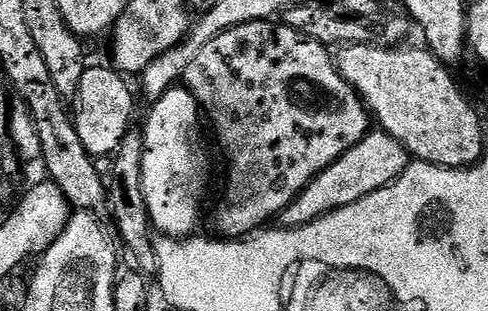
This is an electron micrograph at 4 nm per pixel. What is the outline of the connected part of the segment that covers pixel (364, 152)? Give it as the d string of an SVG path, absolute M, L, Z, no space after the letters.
M371 130L365 139L357 142L337 162L314 177L301 194L284 210L281 224L284 228L300 228L341 206L353 206L369 194L389 186L407 168L409 155L405 146L382 130Z

